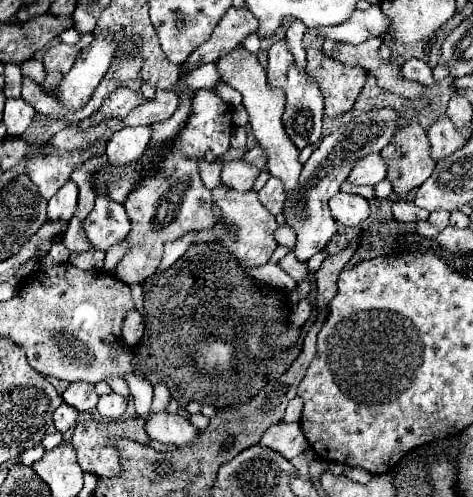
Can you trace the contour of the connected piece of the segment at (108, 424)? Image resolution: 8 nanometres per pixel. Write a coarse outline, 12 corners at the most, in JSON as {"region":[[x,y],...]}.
{"region":[[144,417],[82,421],[72,447],[80,467],[100,477],[120,471],[108,439],[126,437],[152,449]]}

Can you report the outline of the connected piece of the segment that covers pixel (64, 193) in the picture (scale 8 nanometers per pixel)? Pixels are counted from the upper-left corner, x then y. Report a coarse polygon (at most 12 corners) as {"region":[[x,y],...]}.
{"region":[[68,179],[48,201],[48,219],[68,223],[76,211],[78,187]]}

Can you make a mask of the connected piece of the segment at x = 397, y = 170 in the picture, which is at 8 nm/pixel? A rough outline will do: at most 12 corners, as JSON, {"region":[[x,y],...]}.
{"region":[[418,121],[396,131],[382,157],[398,195],[434,171]]}

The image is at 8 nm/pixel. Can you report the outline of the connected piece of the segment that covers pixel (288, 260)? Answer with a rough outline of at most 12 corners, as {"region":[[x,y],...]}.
{"region":[[290,251],[280,265],[298,283],[308,277],[308,263]]}

